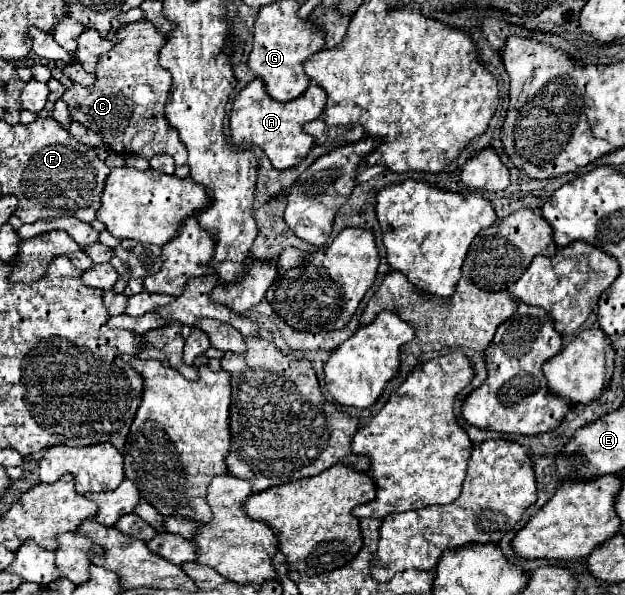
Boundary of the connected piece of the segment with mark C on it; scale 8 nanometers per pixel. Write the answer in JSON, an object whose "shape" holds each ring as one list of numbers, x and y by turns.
{"shape":[[141,20,123,26,117,38,119,40,115,42,115,48,99,58,95,70,97,76,95,84,91,88,73,84,73,88,69,88,61,100,67,102,67,106,71,108,73,120,85,124,93,132,99,132,111,150,139,154,141,158,147,160,151,160,157,154,171,154,175,158,175,164,183,166,187,162,187,150,179,140,177,130,165,118,165,100,169,96,169,82,167,82,167,70,159,66,159,50,167,42,167,36,159,34,159,30,149,20]]}

